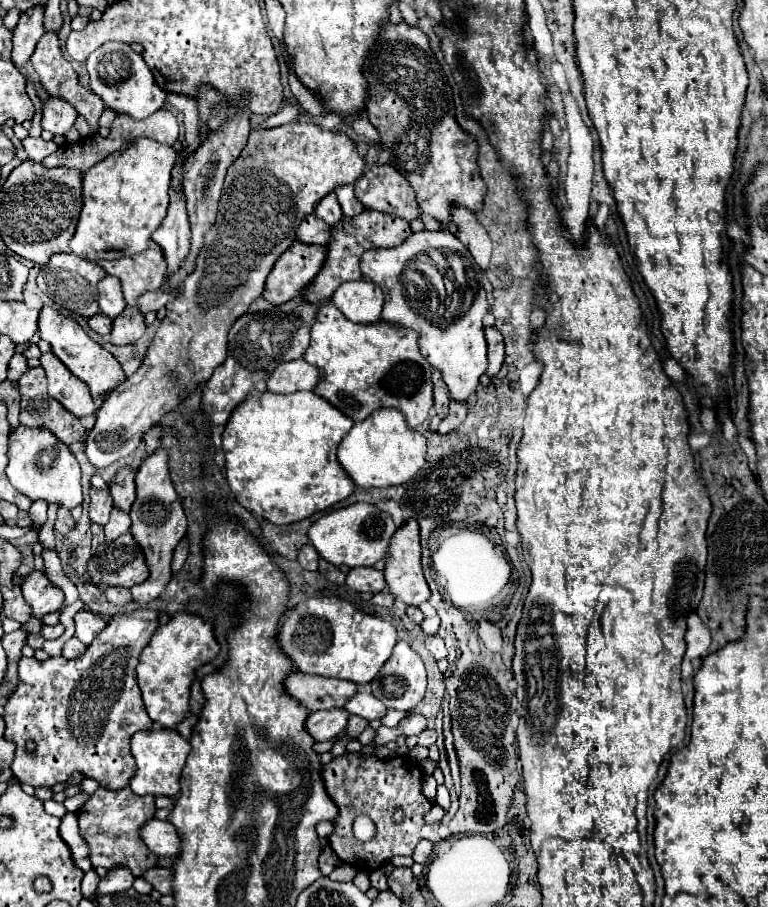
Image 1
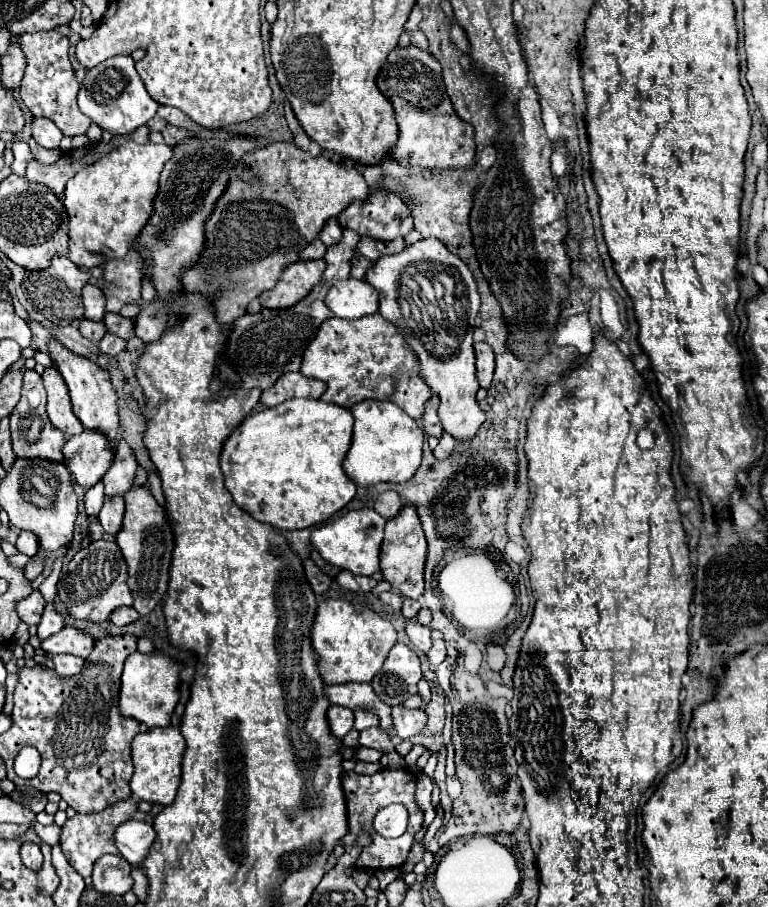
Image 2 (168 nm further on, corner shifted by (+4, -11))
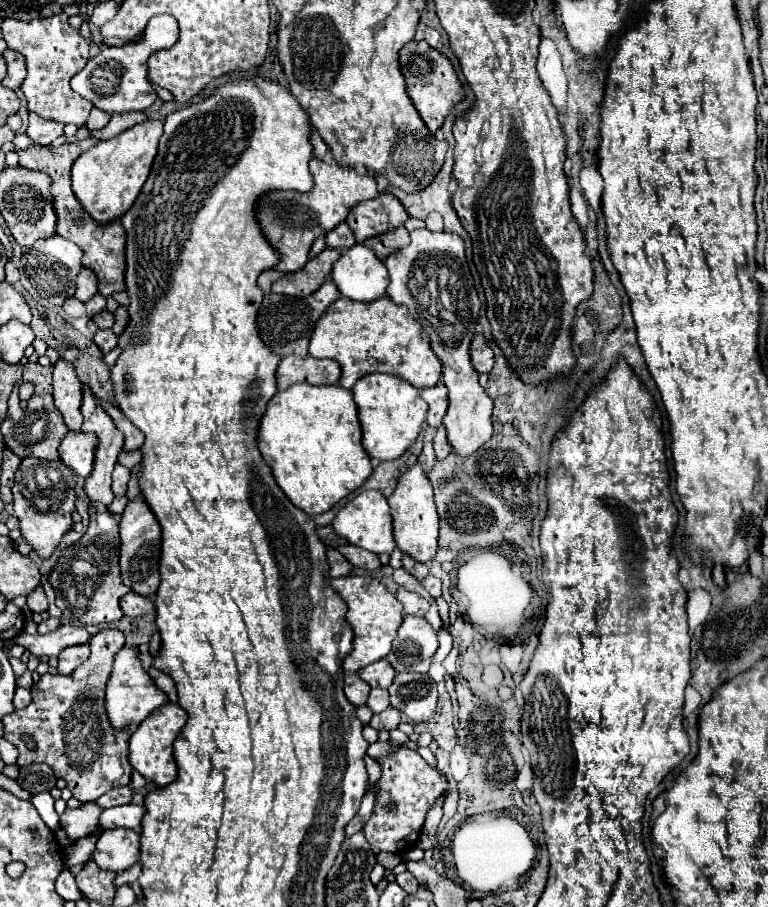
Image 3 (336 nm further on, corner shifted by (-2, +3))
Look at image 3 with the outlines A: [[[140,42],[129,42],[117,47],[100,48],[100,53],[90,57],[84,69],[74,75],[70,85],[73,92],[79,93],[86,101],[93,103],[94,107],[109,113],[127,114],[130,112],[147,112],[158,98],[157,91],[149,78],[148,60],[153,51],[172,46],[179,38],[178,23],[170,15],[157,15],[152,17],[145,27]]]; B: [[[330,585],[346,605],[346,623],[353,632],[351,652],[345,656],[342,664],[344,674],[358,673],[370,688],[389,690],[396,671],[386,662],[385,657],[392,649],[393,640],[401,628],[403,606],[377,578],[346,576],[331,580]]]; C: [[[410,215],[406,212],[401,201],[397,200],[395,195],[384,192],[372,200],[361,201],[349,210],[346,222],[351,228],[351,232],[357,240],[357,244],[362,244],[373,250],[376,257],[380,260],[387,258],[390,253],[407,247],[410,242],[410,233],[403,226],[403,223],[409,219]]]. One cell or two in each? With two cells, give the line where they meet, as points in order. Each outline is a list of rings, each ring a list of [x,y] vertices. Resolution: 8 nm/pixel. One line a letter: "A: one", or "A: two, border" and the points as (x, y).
A: one
B: two, border (384, 658), (367, 664), (357, 672)
C: two, border (402, 225), (400, 224), (392, 230), (369, 236), (361, 243)

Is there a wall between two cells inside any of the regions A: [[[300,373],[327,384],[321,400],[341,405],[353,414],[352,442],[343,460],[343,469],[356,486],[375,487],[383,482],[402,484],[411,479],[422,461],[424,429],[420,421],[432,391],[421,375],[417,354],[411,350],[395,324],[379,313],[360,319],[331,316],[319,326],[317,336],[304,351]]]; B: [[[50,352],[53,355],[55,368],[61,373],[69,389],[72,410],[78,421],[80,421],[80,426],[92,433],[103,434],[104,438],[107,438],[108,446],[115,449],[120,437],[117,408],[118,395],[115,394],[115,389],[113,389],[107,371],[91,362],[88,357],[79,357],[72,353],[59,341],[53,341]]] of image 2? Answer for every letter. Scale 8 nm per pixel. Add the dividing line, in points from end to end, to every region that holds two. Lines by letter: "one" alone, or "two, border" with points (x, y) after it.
A: two, border (350, 410), (359, 400), (365, 398), (387, 399), (394, 402), (419, 422)
B: one

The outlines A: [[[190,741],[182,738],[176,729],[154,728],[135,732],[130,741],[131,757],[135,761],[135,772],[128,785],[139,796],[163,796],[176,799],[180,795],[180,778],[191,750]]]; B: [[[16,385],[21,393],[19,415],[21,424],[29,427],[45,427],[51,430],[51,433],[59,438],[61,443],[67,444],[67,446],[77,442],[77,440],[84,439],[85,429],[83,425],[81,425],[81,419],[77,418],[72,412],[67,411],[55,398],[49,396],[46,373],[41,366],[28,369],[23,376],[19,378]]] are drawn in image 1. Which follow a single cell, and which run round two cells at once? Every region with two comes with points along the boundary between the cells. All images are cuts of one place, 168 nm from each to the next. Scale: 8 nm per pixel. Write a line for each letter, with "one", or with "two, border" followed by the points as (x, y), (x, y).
A: one
B: one

